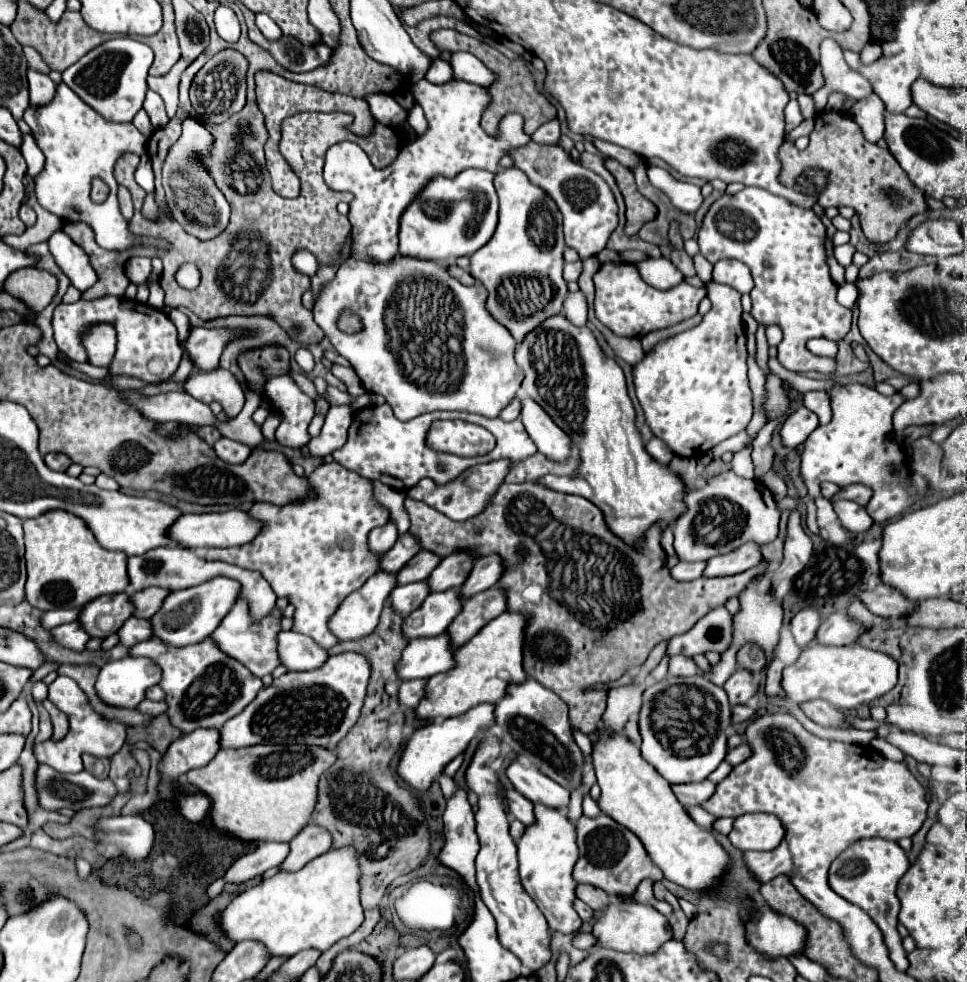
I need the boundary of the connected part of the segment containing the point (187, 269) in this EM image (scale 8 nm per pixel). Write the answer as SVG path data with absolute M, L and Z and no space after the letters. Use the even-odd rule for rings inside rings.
M184 264L180 266L182 270L176 272L176 280L184 286L184 288L196 288L198 282L200 282L200 274L198 274L198 268L194 264Z

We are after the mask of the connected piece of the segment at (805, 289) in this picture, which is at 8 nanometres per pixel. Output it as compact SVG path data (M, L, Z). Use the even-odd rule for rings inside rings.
M744 188L742 192L728 196L724 194L718 198L706 218L704 224L698 232L698 244L700 252L708 262L718 262L722 258L736 258L744 262L752 270L754 278L754 288L750 292L752 296L752 316L758 324L762 326L780 326L784 332L784 340L778 346L778 362L792 370L792 372L808 372L816 370L820 374L834 374L836 370L836 360L834 358L824 358L824 356L814 356L808 352L806 342L810 338L828 338L828 340L842 340L852 324L852 312L836 302L836 282L830 276L830 266L828 266L828 254L826 254L826 226L822 220L812 212L798 208L790 204L786 198L774 196L766 190L760 188Z

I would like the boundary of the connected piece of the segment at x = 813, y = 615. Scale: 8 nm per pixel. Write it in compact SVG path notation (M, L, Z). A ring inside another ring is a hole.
M806 606L806 610L800 610L792 618L792 634L796 638L796 644L802 648L810 644L816 636L818 626L820 626L820 612L816 610L816 606Z

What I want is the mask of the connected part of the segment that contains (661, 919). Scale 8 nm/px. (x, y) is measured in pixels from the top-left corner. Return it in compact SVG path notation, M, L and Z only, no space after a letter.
M630 902L610 904L604 910L604 914L596 920L592 934L596 938L596 948L612 948L618 952L636 952L636 954L654 954L664 942L672 938L666 916L658 914L652 906Z

